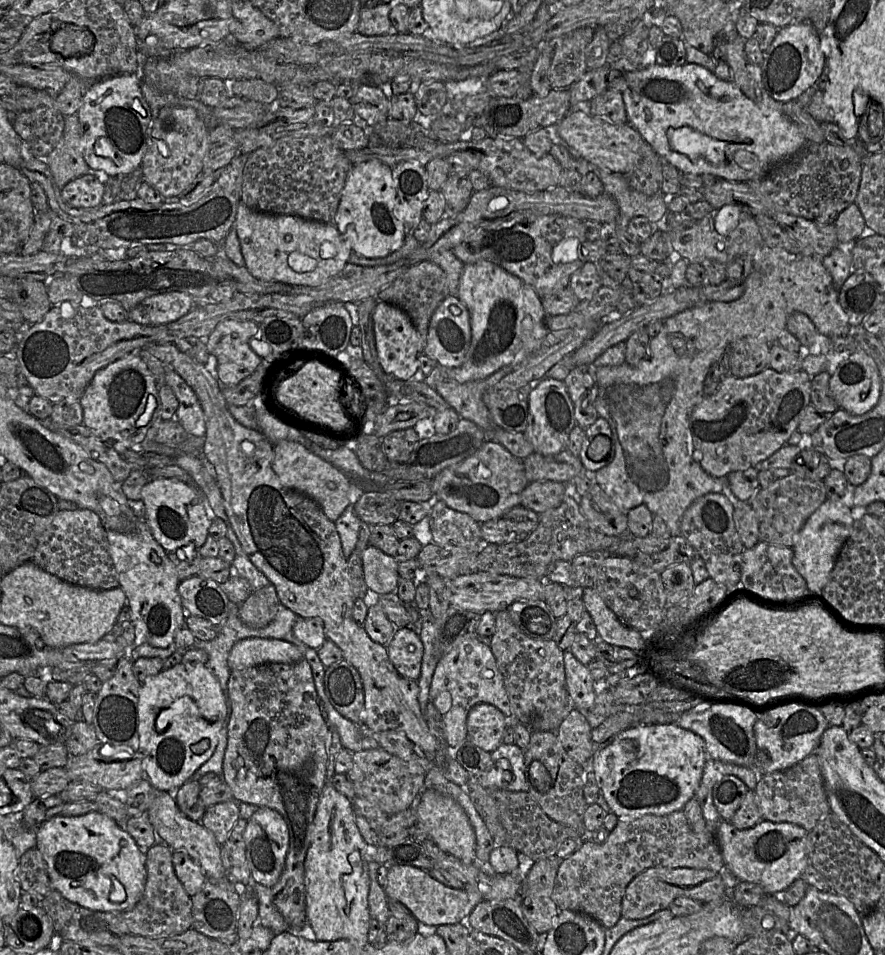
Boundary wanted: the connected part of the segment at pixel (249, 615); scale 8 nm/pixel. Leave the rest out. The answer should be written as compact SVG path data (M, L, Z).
M271 583L252 592L238 607L238 616L247 626L263 628L275 617L280 601Z

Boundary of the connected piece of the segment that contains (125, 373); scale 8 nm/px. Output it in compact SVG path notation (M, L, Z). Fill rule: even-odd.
M130 353L96 372L80 399L83 408L83 425L92 430L104 443L123 453L138 447L149 429L159 421L159 385L139 353Z

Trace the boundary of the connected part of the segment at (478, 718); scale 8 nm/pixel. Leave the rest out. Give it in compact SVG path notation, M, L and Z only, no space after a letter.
M476 704L467 716L467 739L491 753L502 744L508 722L506 716L494 705Z

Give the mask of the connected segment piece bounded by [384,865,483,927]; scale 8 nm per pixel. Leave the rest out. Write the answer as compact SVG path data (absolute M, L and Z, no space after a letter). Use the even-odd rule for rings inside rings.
M409 865L389 867L384 890L389 899L403 904L418 922L436 927L460 923L462 919L467 919L472 910L483 901L483 897L478 891L448 887L437 881L429 872Z

